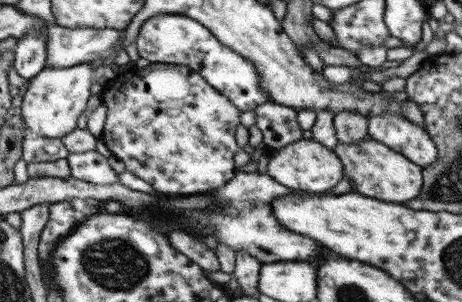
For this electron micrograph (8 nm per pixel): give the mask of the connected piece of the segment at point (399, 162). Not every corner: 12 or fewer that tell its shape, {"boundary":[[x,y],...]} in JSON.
{"boundary":[[376,140],[333,152],[364,196],[418,198],[423,168]]}

